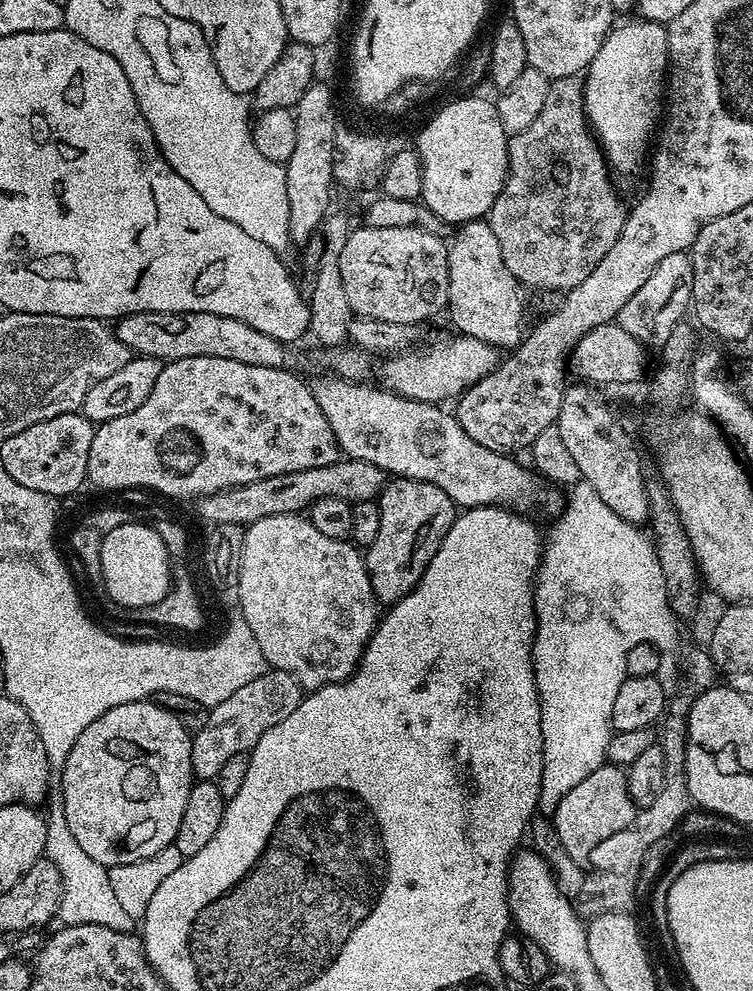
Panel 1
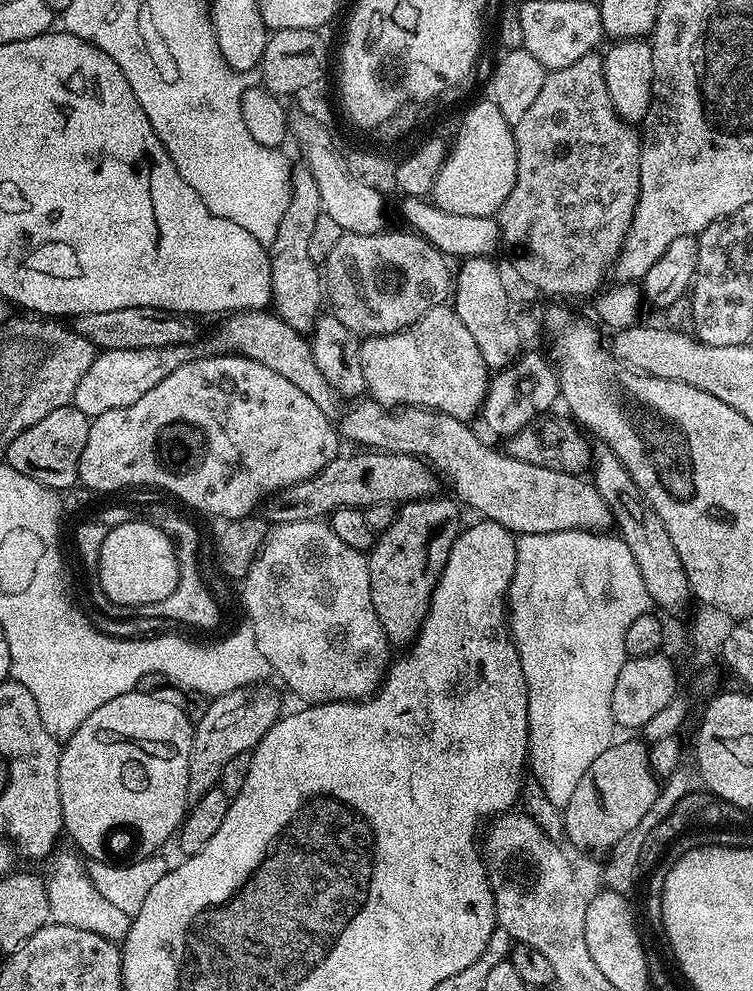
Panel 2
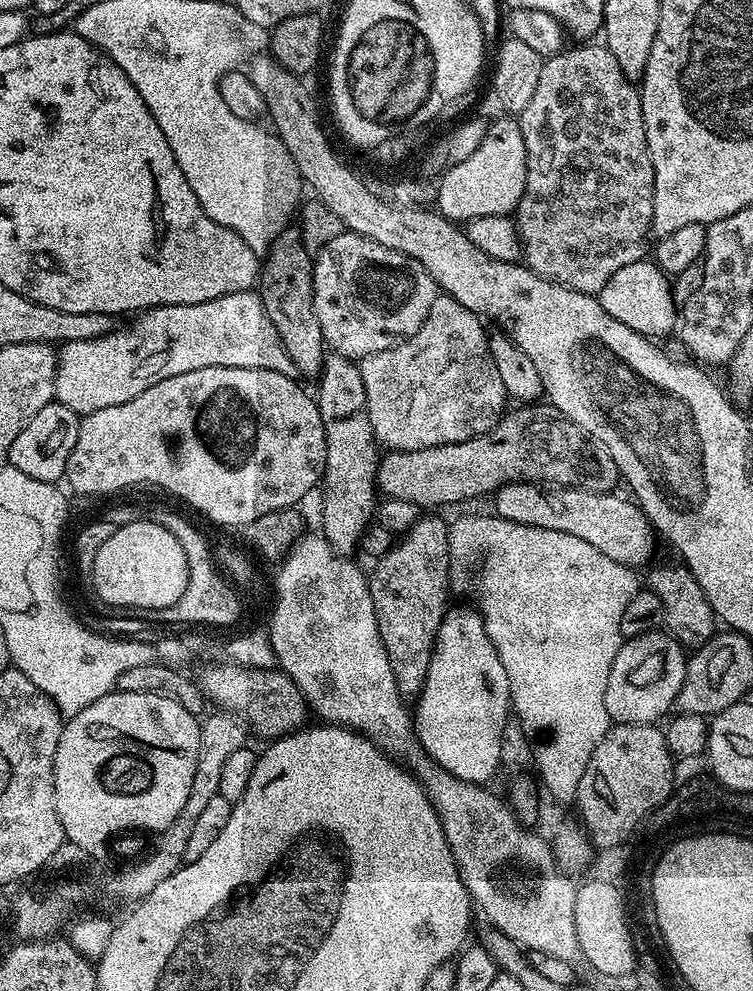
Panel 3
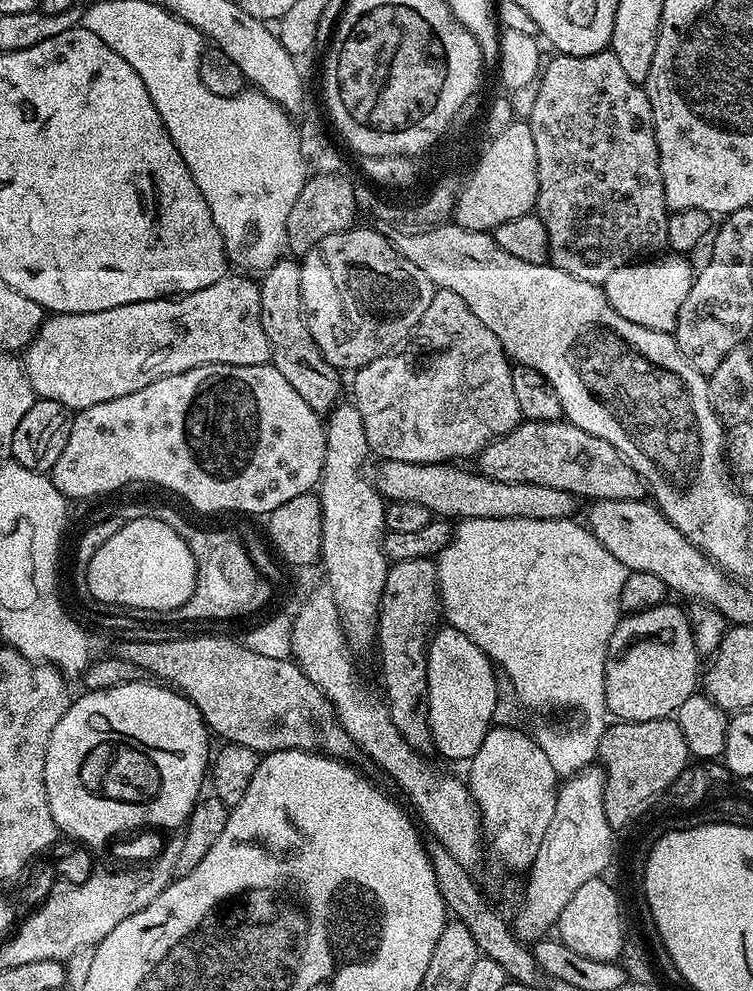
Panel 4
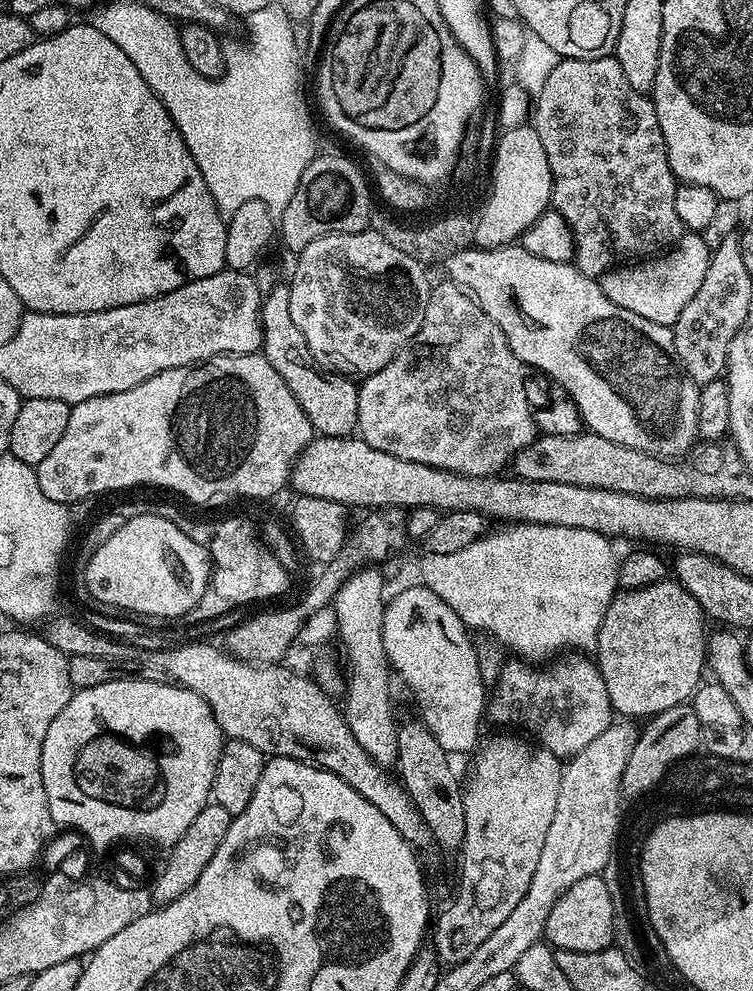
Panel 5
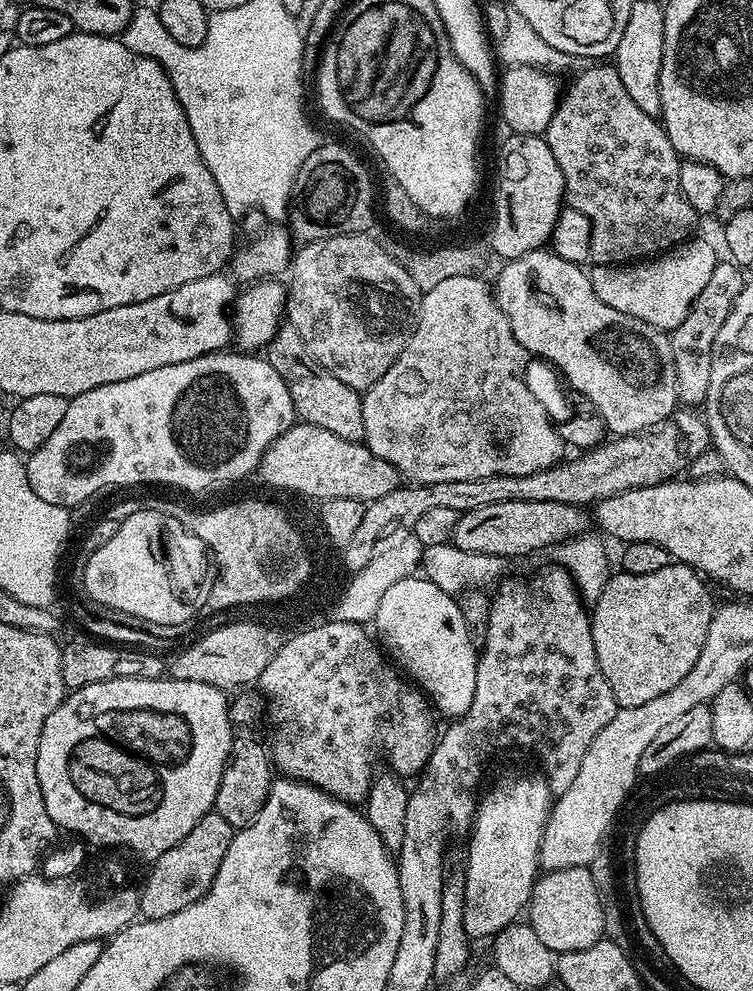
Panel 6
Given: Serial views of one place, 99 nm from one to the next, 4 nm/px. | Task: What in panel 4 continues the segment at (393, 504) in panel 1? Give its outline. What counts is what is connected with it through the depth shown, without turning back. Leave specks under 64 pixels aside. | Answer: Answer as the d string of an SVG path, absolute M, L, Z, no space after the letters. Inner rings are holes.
M424 558L393 563L386 574L380 619L376 622L380 676L384 679L382 696L394 726L398 726L398 734L421 754L431 753L434 748L432 722L428 719L428 645L441 620L440 583L435 563Z

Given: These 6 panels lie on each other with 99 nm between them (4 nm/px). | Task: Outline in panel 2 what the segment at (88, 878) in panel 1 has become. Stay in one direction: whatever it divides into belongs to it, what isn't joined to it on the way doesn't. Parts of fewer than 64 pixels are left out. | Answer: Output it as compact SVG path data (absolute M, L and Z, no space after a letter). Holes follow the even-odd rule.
M59 852L53 859L54 868L52 874L47 877L47 908L49 921L56 925L73 926L80 930L87 930L92 934L98 934L99 937L104 937L107 940L121 943L126 934L129 932L131 917L123 914L118 906L113 906L102 895L98 894L97 888L93 886L93 882L89 879L87 871L83 863L70 852Z

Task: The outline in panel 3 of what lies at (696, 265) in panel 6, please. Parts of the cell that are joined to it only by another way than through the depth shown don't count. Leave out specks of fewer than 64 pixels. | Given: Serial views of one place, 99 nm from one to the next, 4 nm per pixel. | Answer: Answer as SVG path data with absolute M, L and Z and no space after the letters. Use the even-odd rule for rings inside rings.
M645 258L630 266L622 266L602 286L598 294L602 310L622 324L630 326L638 334L649 338L664 336L676 326L678 305L672 297L672 286L669 277L651 259Z

